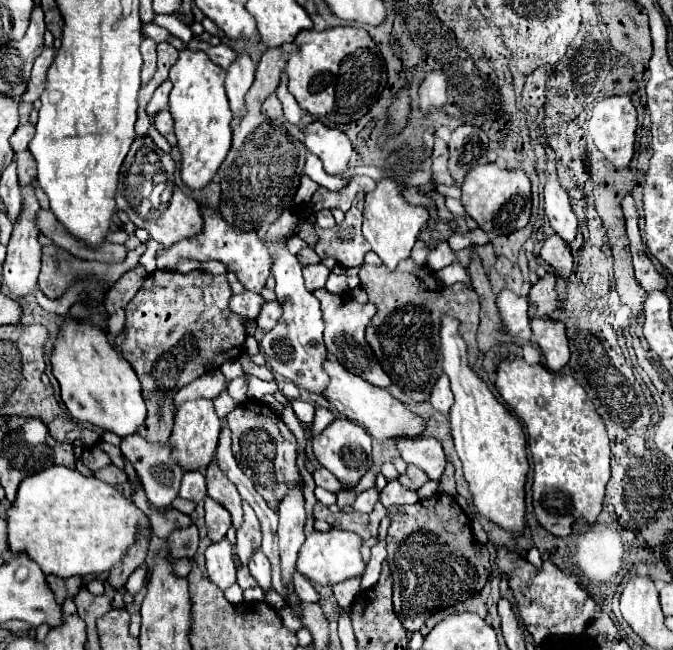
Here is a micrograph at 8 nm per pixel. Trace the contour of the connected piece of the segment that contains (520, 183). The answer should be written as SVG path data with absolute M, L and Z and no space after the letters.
M478 164L462 184L462 206L476 224L490 234L510 234L530 220L530 180L522 170L502 170L496 164Z

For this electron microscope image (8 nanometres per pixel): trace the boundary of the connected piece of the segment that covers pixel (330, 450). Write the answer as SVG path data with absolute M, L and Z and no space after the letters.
M336 418L322 434L314 436L312 450L318 462L348 488L356 486L370 468L370 434L360 424L352 424L348 418Z

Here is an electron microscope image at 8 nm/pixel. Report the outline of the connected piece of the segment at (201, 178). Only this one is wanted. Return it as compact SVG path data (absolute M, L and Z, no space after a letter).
M188 46L180 50L176 64L170 68L170 80L174 84L170 92L170 114L182 152L182 182L192 190L204 188L214 178L230 150L232 112L228 108L224 78L226 72L214 64L206 52L194 52Z

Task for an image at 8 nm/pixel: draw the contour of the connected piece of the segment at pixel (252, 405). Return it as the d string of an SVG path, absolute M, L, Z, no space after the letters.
M254 400L236 406L228 416L228 426L232 428L232 452L246 476L256 486L256 492L268 502L268 506L274 510L286 490L300 480L300 472L296 466L296 438L286 428L286 424L264 404L258 404Z

